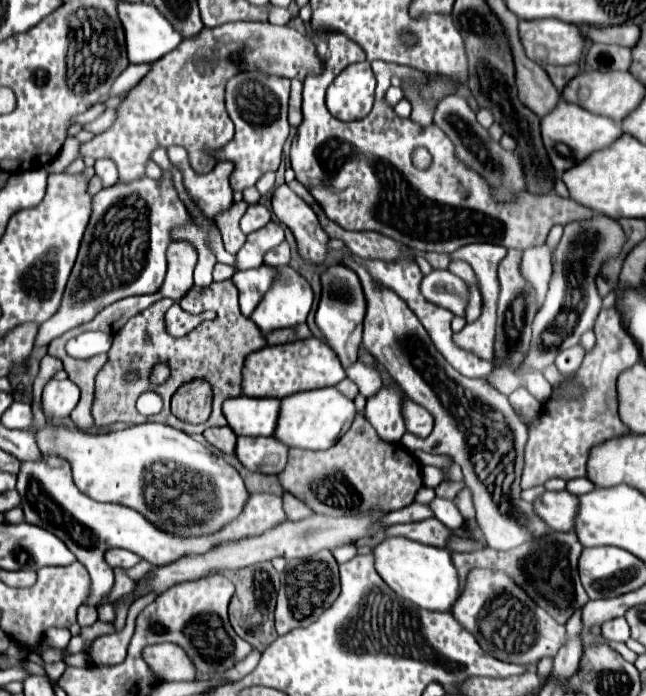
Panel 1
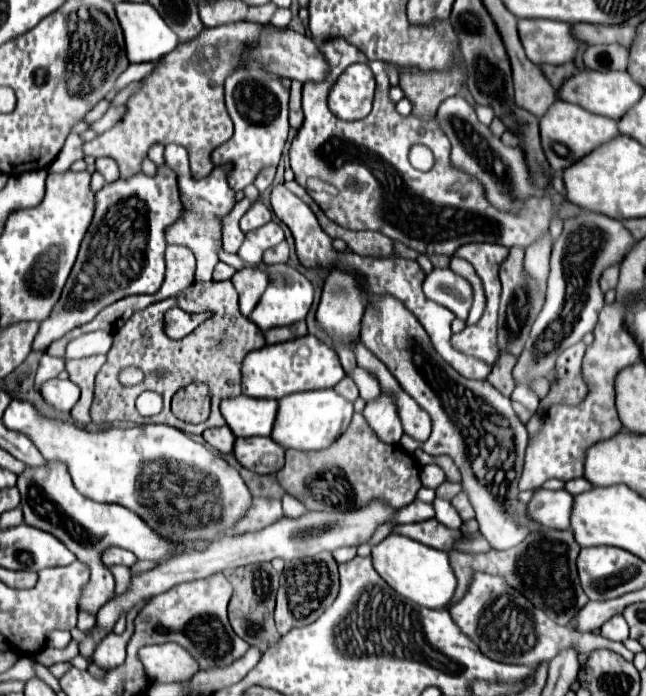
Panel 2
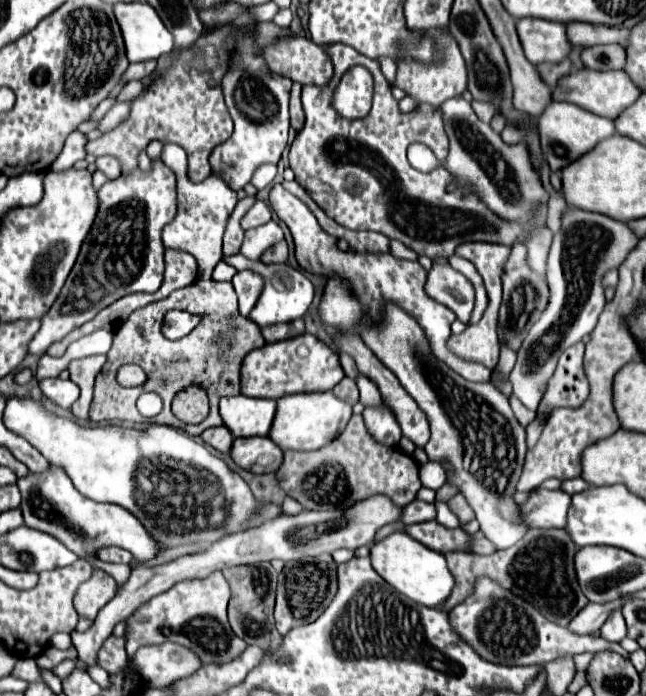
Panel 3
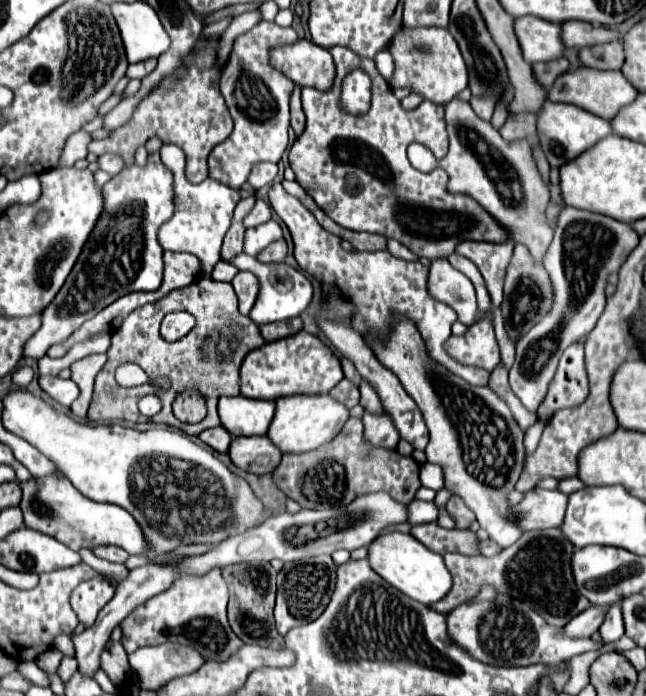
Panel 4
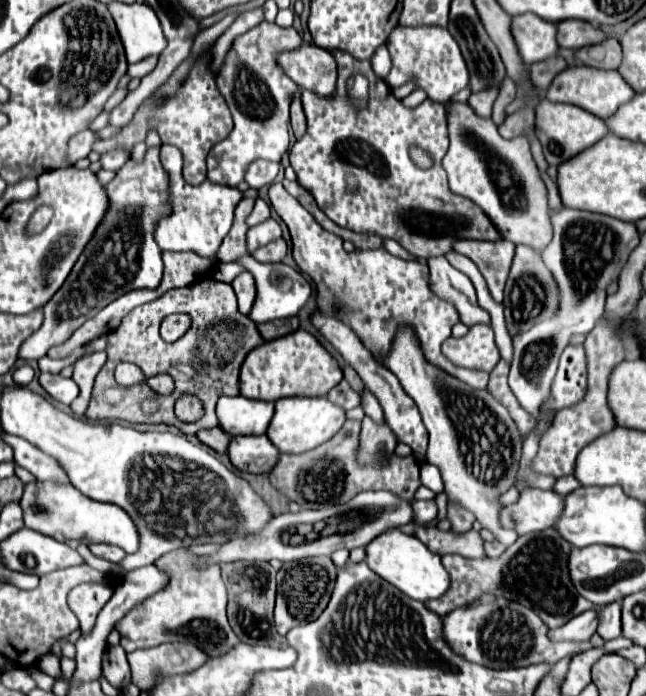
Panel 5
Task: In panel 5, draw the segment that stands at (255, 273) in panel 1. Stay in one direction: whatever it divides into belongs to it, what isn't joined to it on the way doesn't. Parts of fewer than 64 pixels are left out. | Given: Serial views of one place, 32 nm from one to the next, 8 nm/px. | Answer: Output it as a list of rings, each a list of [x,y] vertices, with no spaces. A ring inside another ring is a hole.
[[[242,272],[240,276],[236,276],[236,280],[232,282],[232,288],[236,292],[238,298],[238,310],[242,314],[250,314],[250,308],[254,304],[254,296],[256,296],[256,282],[254,276],[250,272]]]

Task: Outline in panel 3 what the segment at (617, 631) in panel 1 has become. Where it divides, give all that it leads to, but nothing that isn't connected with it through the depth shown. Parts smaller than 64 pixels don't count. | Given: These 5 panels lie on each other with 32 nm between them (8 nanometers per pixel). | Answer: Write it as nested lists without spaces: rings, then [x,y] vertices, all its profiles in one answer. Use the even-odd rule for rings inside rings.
[[[614,610],[608,616],[604,626],[600,628],[600,636],[608,642],[620,642],[626,636],[626,624],[624,624],[624,618],[622,618],[620,610]]]

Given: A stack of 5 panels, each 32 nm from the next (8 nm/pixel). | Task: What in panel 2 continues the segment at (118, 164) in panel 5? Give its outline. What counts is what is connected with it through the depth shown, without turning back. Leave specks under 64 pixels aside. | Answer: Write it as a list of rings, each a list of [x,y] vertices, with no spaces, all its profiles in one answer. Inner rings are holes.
[[[98,158],[98,160],[96,160],[96,170],[106,178],[106,182],[114,182],[114,180],[120,178],[118,164],[116,164],[116,160],[112,160],[112,158]]]

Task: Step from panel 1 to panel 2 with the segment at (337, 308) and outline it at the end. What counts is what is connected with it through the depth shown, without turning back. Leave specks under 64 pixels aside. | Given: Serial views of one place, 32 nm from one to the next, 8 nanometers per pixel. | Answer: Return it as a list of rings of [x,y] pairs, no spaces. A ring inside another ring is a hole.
[[[336,268],[330,270],[330,274],[326,276],[326,282],[324,282],[324,290],[322,290],[322,300],[320,300],[320,306],[318,306],[318,322],[320,326],[328,332],[328,336],[332,338],[334,342],[334,348],[336,348],[336,354],[340,358],[340,364],[344,368],[346,374],[350,374],[354,368],[356,368],[356,358],[352,356],[352,350],[348,348],[350,342],[358,340],[358,330],[360,330],[360,320],[364,316],[364,298],[362,294],[358,294],[358,284],[356,280],[346,274],[346,272],[340,272]]]

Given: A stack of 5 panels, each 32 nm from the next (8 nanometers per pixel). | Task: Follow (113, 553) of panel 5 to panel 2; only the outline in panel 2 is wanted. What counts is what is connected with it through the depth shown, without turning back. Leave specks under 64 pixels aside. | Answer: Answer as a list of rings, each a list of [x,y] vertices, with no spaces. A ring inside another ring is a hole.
[[[108,548],[102,552],[102,562],[104,564],[132,566],[136,562],[136,556],[132,556],[132,552],[124,550],[124,548]]]

